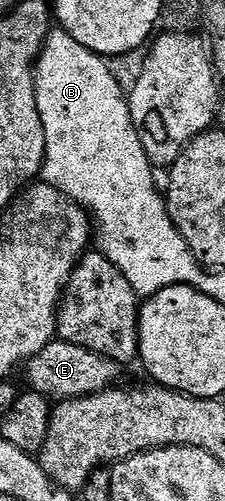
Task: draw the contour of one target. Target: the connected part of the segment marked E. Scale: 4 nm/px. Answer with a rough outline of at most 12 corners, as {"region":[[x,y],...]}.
{"region":[[53,341],[27,360],[30,390],[62,401],[112,386],[121,367]]}

